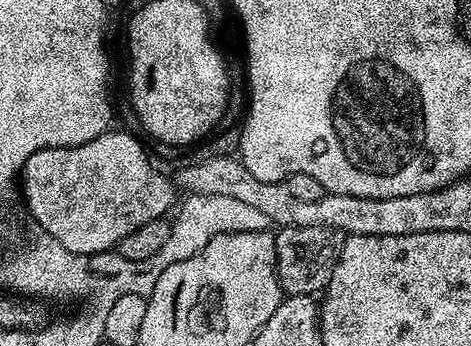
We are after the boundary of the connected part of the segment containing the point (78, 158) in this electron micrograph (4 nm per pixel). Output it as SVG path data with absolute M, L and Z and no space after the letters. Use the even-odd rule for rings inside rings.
M109 128L102 136L86 144L70 148L42 148L26 160L18 179L22 202L28 205L28 214L39 229L49 234L62 248L79 254L107 254L115 251L126 236L138 232L142 224L165 217L177 205L177 187L148 159L144 146L132 134L123 134L117 128Z

